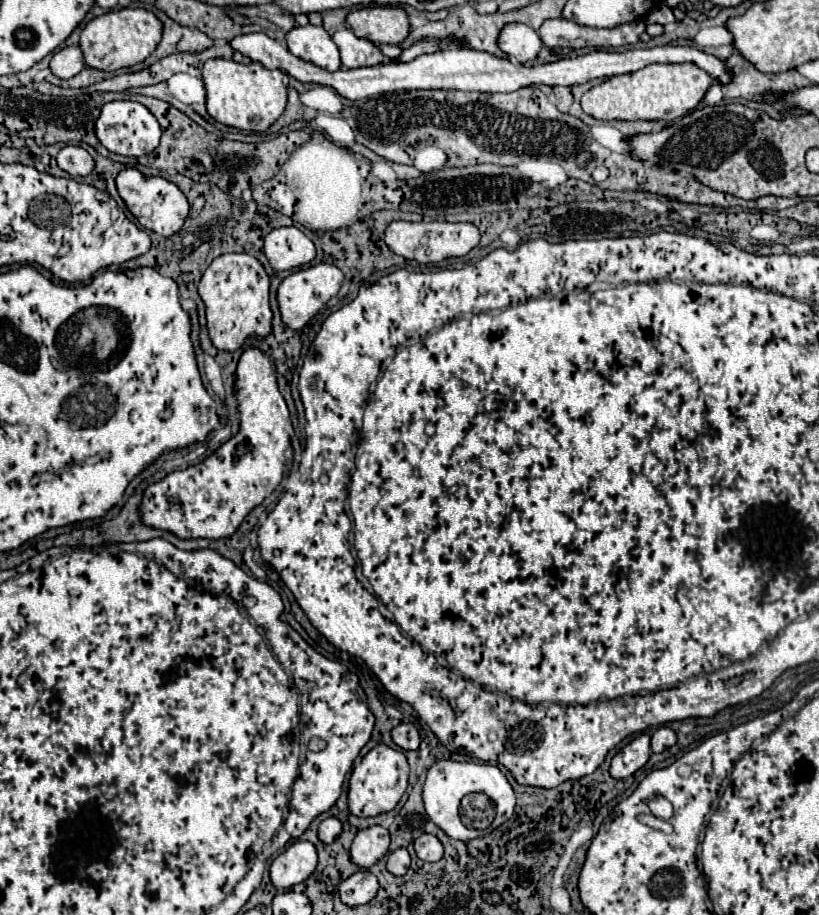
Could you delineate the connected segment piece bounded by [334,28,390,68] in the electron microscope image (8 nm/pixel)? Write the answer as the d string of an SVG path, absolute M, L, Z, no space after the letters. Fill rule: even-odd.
M350 28L334 32L334 44L340 50L342 66L346 68L362 68L362 66L390 62L390 58L386 58L370 40L358 38Z

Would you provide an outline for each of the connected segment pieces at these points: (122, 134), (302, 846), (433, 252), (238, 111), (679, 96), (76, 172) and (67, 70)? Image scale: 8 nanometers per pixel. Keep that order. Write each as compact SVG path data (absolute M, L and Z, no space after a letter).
M108 102L104 104L100 118L96 120L96 136L102 146L110 152L122 156L146 156L150 154L160 142L160 126L158 120L148 112L146 106L138 102Z
M298 840L288 846L270 866L272 884L278 890L290 890L292 886L304 882L316 868L316 848L312 842Z
M390 222L386 228L386 244L392 252L406 259L416 260L420 264L437 264L444 258L466 256L480 242L480 232L470 222L450 224L450 222Z
M212 58L202 68L206 88L208 114L226 126L248 132L268 130L284 112L286 106L286 76L282 70L268 70L260 62L238 64L234 60Z
M648 64L642 70L630 72L630 74L620 74L604 80L602 84L590 88L582 96L582 110L598 120L674 120L682 118L688 112L692 112L698 102L704 98L708 88L714 84L714 80L696 64Z
M66 146L58 154L58 166L70 176L88 176L94 170L92 156L80 146Z
M78 46L62 48L50 60L52 74L62 78L62 80L68 80L68 78L76 76L82 68L84 68L84 60L82 60L82 52L80 52Z

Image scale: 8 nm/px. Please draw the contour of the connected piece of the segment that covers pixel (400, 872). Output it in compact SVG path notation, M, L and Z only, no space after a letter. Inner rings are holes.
M406 848L394 850L394 852L388 856L386 866L388 866L388 872L390 872L390 874L394 874L394 876L404 876L406 870L408 870L408 866L410 866L410 854L408 854L408 850L406 850Z

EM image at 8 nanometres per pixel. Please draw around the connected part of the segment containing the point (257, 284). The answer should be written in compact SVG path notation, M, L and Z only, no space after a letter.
M222 254L212 260L204 270L198 294L206 308L206 328L210 342L218 350L234 352L242 342L256 334L266 336L272 330L272 310L270 310L270 278L264 272L264 266L250 254Z

